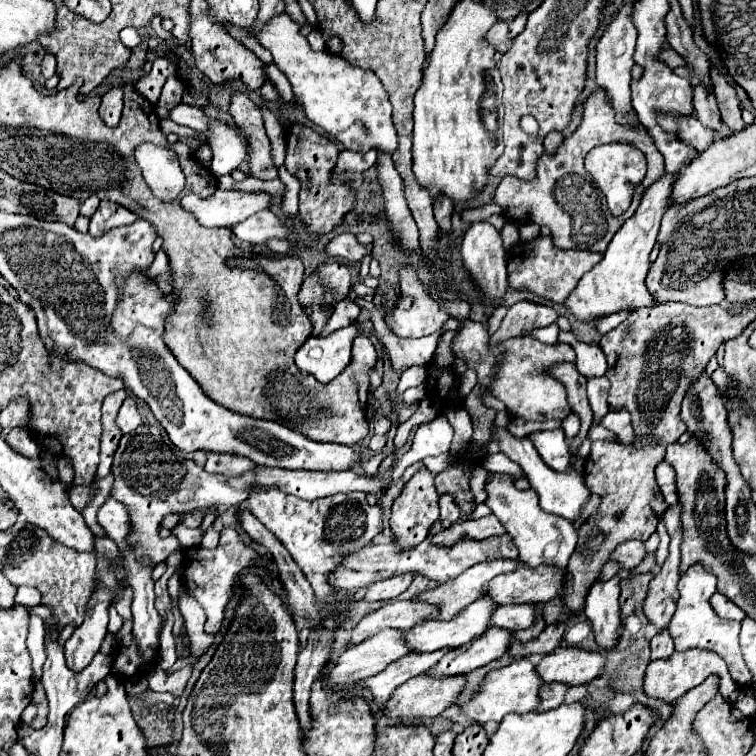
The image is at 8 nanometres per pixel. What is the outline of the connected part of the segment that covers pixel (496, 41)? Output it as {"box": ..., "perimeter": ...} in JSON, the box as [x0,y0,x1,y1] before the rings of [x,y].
{"box":[486,22,508,52],"perimeter":[[[496,22],[488,32],[486,32],[486,42],[496,50],[496,52],[506,52],[508,50],[508,40],[506,40],[506,34],[508,34],[508,24],[506,22]]]}

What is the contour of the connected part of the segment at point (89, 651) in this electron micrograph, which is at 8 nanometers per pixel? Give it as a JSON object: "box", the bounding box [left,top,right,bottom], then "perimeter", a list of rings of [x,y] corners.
{"box":[66,576,116,672],"perimeter":[[[94,576],[96,588],[86,606],[84,622],[74,630],[74,634],[66,640],[66,666],[72,672],[82,672],[100,650],[100,644],[108,632],[108,608],[114,602],[116,594],[112,594],[102,582],[100,576]]]}

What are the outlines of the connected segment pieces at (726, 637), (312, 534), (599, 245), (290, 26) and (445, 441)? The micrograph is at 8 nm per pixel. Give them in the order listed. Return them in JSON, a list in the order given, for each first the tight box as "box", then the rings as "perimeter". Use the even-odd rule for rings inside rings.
[{"box":[668,566,754,688],"perimeter":[[[690,566],[690,570],[680,578],[678,582],[678,608],[676,614],[668,626],[668,632],[676,644],[676,650],[688,650],[688,648],[704,648],[716,652],[720,658],[724,658],[728,672],[738,688],[750,688],[754,684],[752,674],[748,672],[746,664],[742,662],[740,646],[738,646],[738,632],[740,622],[727,620],[716,616],[716,612],[710,606],[710,596],[716,592],[716,578],[708,570],[700,566]]]},{"box":[246,488,382,606],"perimeter":[[[258,488],[252,490],[246,502],[250,504],[250,512],[292,554],[294,562],[302,568],[308,582],[312,584],[322,606],[336,604],[336,588],[330,586],[328,574],[338,566],[342,556],[366,546],[376,534],[382,532],[382,508],[378,504],[370,506],[362,492],[334,494],[318,500],[300,500],[290,494],[282,494],[274,488]]]},{"box":[494,88,666,252],"perimeter":[[[598,88],[588,98],[588,102],[584,104],[582,118],[584,118],[584,124],[578,128],[578,132],[574,136],[570,136],[570,140],[564,140],[564,144],[558,148],[558,152],[554,156],[544,154],[538,160],[538,174],[534,180],[518,180],[518,178],[506,176],[506,178],[502,178],[500,186],[496,188],[494,200],[496,200],[496,204],[502,206],[504,216],[516,224],[534,222],[538,226],[540,224],[548,226],[552,232],[552,240],[558,248],[606,252],[616,230],[624,224],[624,220],[628,220],[636,212],[640,198],[634,200],[634,204],[628,208],[626,216],[624,214],[618,218],[612,216],[606,206],[604,194],[594,184],[592,176],[584,170],[586,152],[590,152],[594,146],[600,146],[600,144],[614,144],[614,142],[634,144],[640,152],[648,152],[648,158],[646,158],[648,172],[646,172],[642,186],[652,186],[656,182],[656,178],[660,180],[666,172],[662,166],[662,156],[656,152],[656,146],[654,146],[652,138],[646,134],[644,126],[640,126],[640,124],[636,128],[634,126],[618,126],[614,122],[614,108],[606,102],[602,88]],[[574,232],[576,232],[576,240],[574,240]]]},{"box":[258,12,398,154],"perimeter":[[[286,12],[276,14],[266,22],[258,32],[258,42],[270,50],[274,64],[290,80],[294,98],[302,104],[310,122],[320,126],[348,150],[362,154],[372,149],[394,153],[398,136],[392,126],[392,104],[374,72],[354,68],[344,58],[324,50],[312,52],[308,40],[300,34],[300,26]]]},{"box":[390,408,454,480],"perimeter":[[[442,408],[440,416],[434,422],[426,422],[416,430],[412,448],[394,462],[394,466],[390,468],[390,478],[400,480],[404,470],[414,462],[420,462],[426,456],[438,456],[448,452],[452,436],[454,436],[454,430],[446,420],[446,408]]]}]

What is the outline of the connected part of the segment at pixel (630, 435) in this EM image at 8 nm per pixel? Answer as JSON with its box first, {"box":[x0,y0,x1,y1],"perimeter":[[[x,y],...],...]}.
{"box":[602,410,636,444],"perimeter":[[[618,410],[618,412],[608,412],[604,418],[602,418],[602,426],[612,430],[614,434],[620,434],[618,438],[624,442],[624,444],[634,444],[634,438],[636,438],[636,432],[632,428],[632,420],[630,420],[630,412],[628,410]]]}

